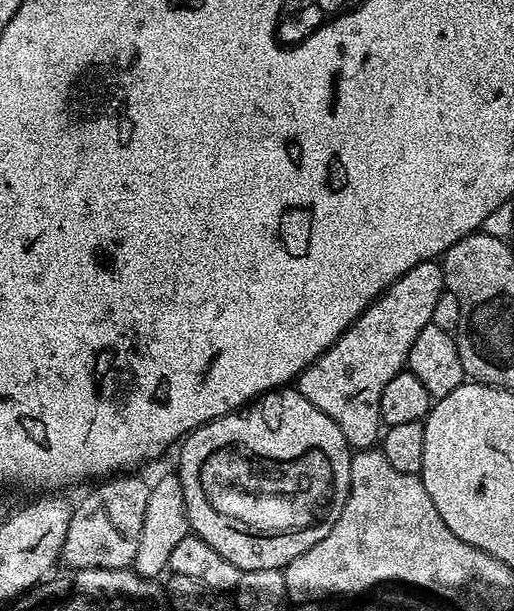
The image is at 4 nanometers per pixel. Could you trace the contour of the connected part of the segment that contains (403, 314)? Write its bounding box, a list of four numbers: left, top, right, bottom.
[297,261,444,449]

